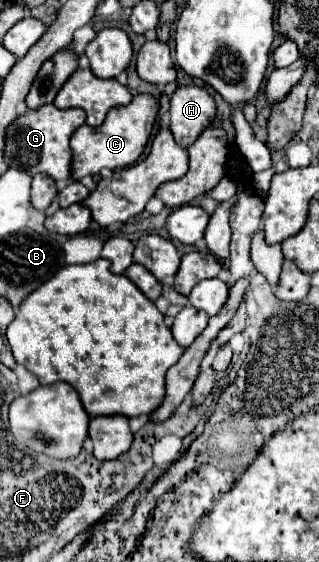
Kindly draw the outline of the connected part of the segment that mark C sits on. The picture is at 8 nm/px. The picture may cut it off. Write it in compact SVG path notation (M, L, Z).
M136 94L130 104L112 108L112 112L108 112L100 128L88 128L88 126L78 128L70 138L70 148L74 154L72 178L80 180L86 174L92 174L92 176L100 174L102 168L116 170L116 168L134 164L142 156L148 144L158 110L160 110L160 102L152 94Z

